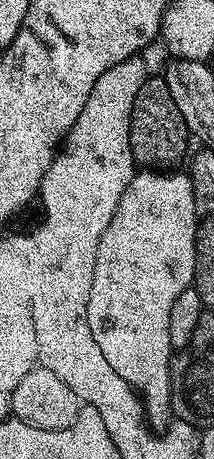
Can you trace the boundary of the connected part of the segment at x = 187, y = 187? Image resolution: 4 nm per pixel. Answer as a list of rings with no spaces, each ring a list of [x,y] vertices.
[[[147,169],[133,174],[132,184],[126,189],[126,193],[122,193],[118,209],[100,238],[90,285],[90,301],[86,309],[90,333],[94,333],[98,349],[102,349],[114,373],[118,373],[118,377],[122,377],[122,381],[130,384],[140,396],[151,420],[167,420],[173,414],[174,348],[170,341],[170,309],[174,306],[178,293],[193,286],[196,278],[196,191],[187,174],[172,174],[174,173],[157,173]]]

